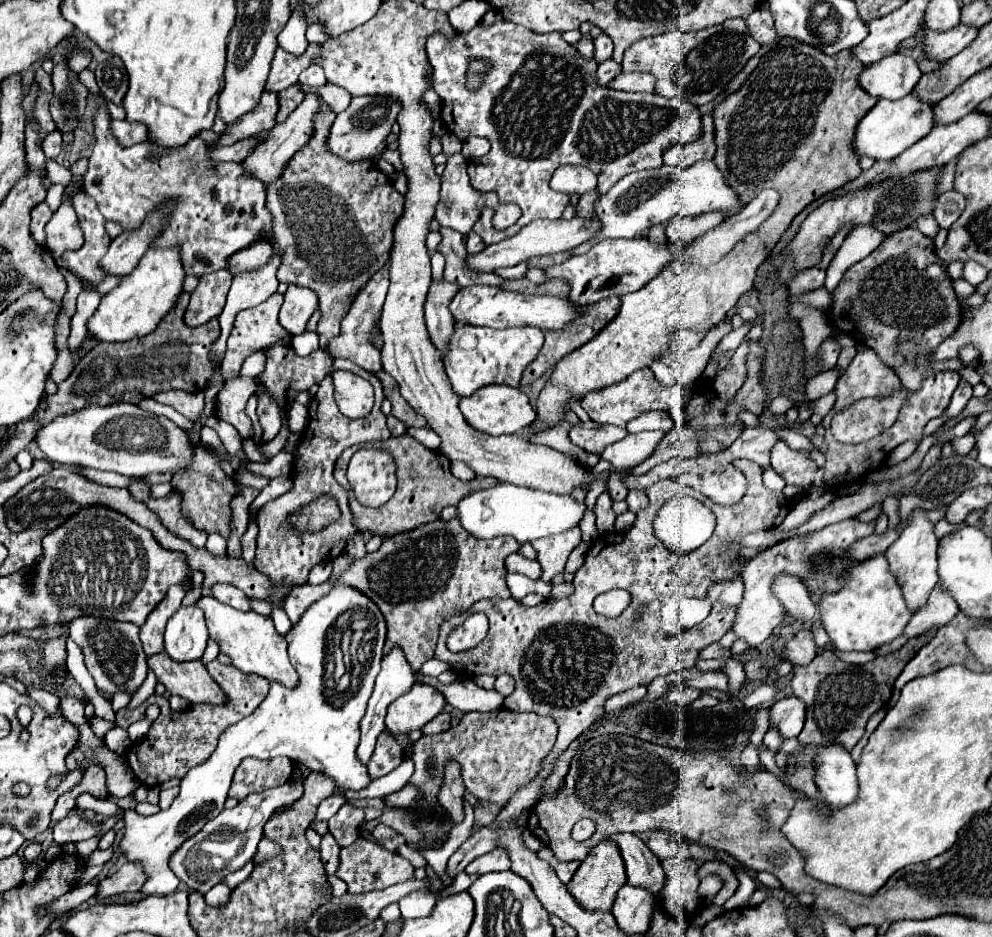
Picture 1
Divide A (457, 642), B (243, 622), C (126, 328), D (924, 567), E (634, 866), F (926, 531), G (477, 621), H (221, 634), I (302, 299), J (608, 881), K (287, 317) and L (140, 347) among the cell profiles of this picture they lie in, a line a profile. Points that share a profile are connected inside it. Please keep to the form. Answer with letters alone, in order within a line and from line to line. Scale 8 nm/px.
A G
B H
C
D F
E
I K
J
L

